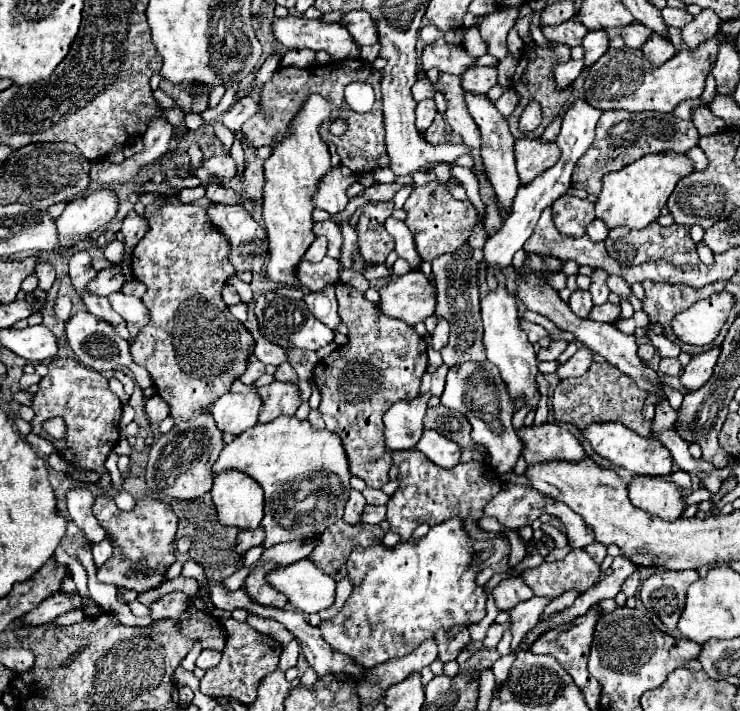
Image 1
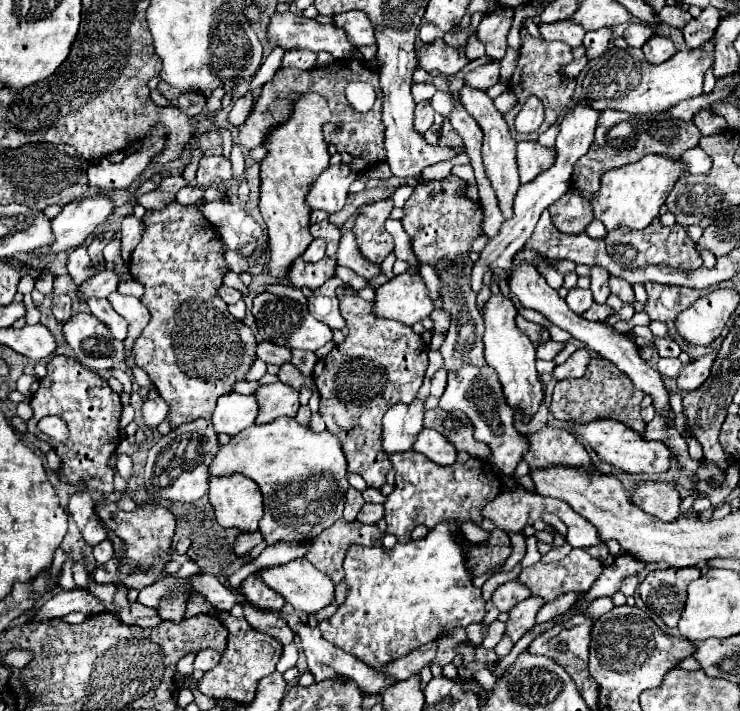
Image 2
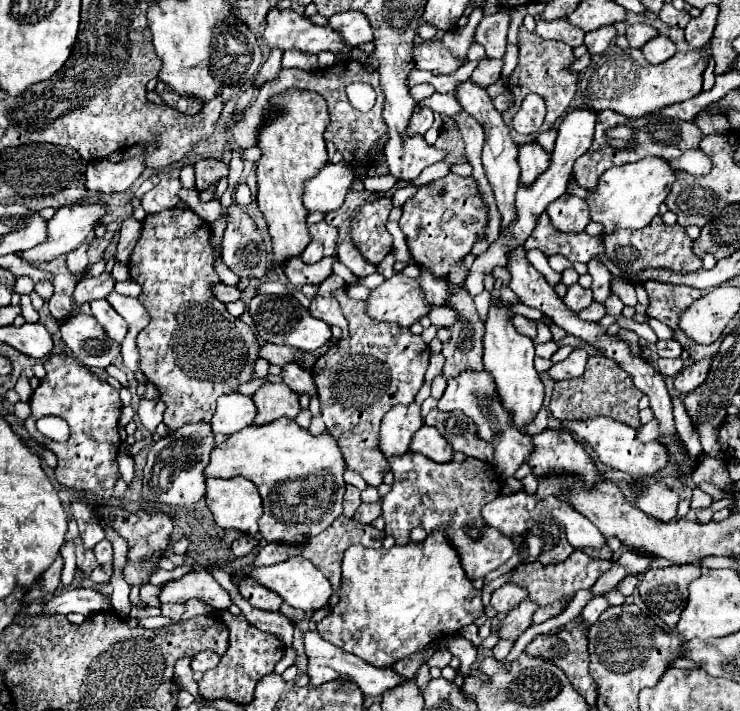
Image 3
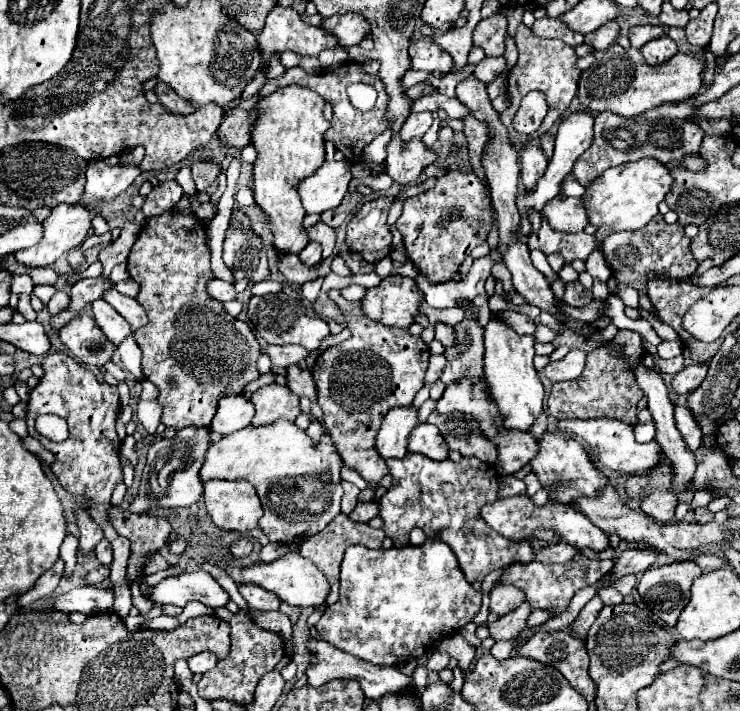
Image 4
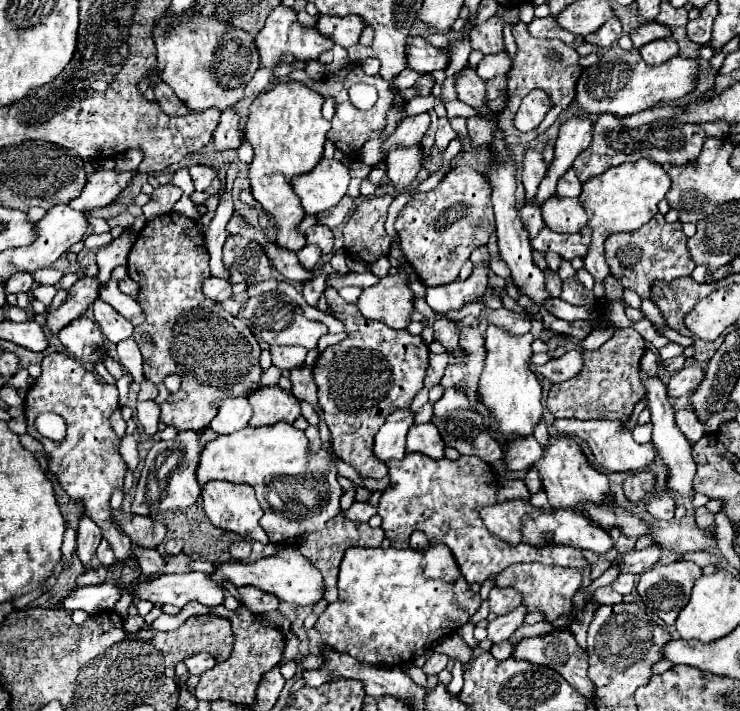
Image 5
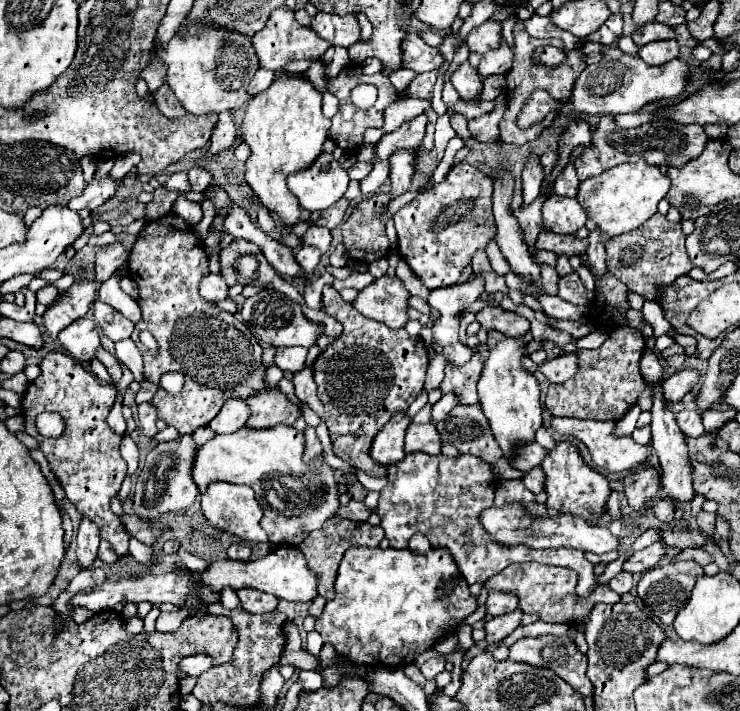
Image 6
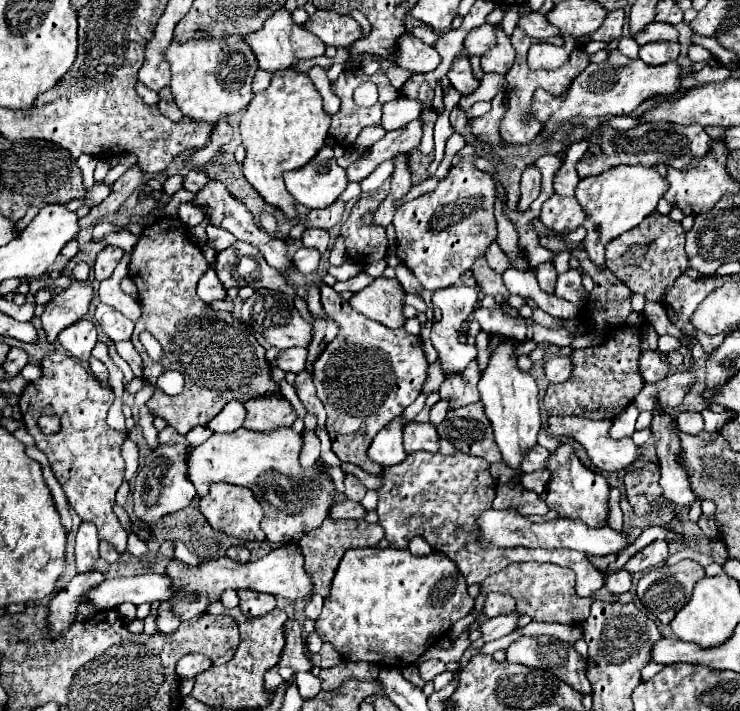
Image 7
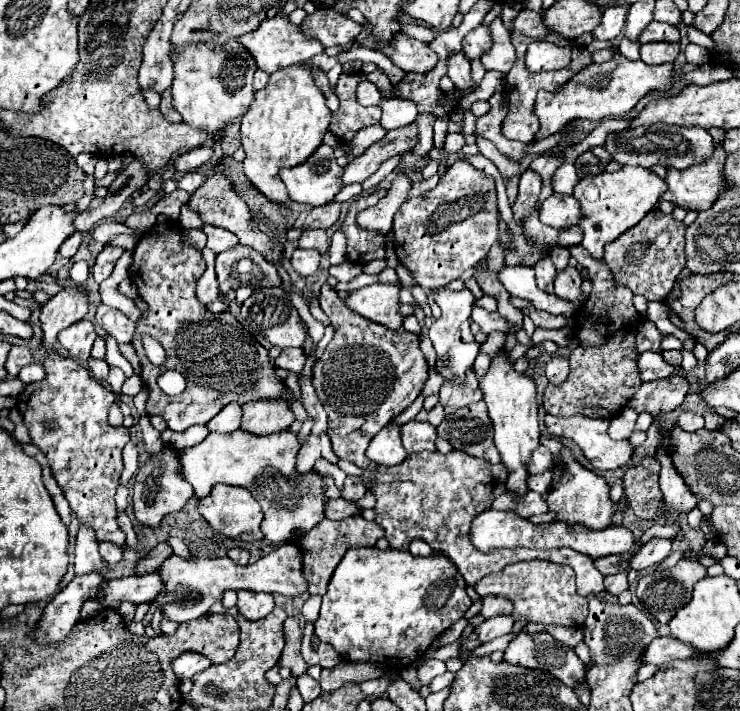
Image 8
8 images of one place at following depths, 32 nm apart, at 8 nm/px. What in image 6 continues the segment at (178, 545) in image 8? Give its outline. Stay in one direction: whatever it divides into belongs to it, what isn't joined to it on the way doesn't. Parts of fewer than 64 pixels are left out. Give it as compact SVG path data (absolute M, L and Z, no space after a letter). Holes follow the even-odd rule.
M180 546L177 551L177 554L181 557L183 563L189 570L201 572L202 570L205 570L208 567L208 563L206 561L190 554L185 550L183 546Z

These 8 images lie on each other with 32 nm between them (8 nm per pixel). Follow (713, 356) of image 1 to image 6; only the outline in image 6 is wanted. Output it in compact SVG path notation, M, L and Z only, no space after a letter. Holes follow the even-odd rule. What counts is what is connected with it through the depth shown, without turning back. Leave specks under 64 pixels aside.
M678 370L674 372L668 380L662 380L660 386L664 388L664 400L668 400L670 404L676 404L684 398L684 394L688 394L698 382L698 370Z

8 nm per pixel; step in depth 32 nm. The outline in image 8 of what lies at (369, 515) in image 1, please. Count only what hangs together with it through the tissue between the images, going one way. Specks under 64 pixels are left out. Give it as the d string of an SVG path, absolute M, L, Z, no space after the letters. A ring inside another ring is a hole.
M328 498L324 502L324 514L330 520L342 520L342 518L348 518L352 514L360 514L360 508L344 498Z

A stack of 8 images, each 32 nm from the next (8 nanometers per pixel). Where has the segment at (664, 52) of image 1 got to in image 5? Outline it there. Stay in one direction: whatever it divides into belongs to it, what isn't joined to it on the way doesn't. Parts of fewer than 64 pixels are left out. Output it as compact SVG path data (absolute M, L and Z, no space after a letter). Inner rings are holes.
M662 38L662 40L654 40L654 42L644 44L638 52L650 66L658 66L678 54L678 44L674 38Z

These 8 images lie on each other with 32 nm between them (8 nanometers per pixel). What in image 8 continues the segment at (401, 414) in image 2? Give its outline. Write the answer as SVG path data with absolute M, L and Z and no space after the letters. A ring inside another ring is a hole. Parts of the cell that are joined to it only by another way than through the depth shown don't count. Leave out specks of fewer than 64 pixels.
M384 426L374 438L372 444L366 450L368 458L376 466L396 466L400 464L408 454L400 442L400 428L398 426Z

